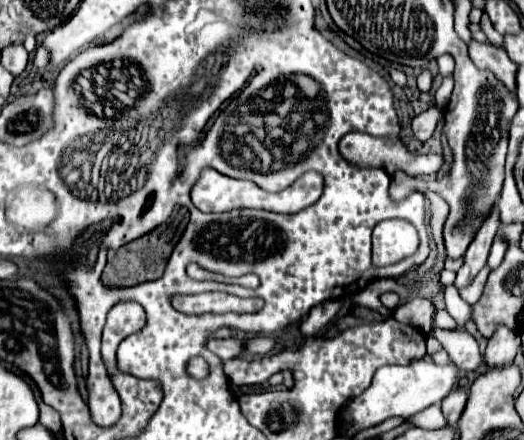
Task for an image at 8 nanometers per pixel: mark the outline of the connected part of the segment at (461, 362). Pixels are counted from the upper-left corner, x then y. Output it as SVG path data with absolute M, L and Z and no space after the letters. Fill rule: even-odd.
M433 329L431 335L437 337L437 341L443 345L443 349L449 353L449 357L461 371L475 371L481 365L485 365L477 341L465 329L457 331Z

